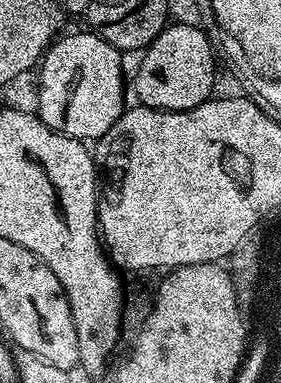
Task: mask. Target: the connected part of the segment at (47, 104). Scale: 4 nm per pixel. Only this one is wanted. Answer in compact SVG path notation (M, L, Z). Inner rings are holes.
M82 30L72 36L60 35L52 43L51 47L43 53L41 63L38 65L39 72L39 108L37 115L45 126L49 126L54 132L65 134L74 140L84 142L97 142L121 118L125 110L123 104L123 60L119 49L109 46L105 38L101 38L96 32Z

